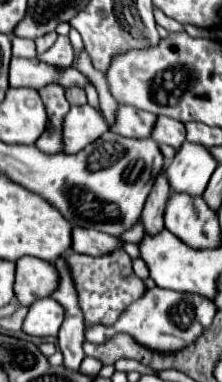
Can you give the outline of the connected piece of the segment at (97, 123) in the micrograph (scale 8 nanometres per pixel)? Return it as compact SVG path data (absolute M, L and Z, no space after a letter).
M90 105L72 107L68 115L64 117L62 125L62 137L64 137L64 153L78 153L88 143L98 139L106 129L104 117Z

